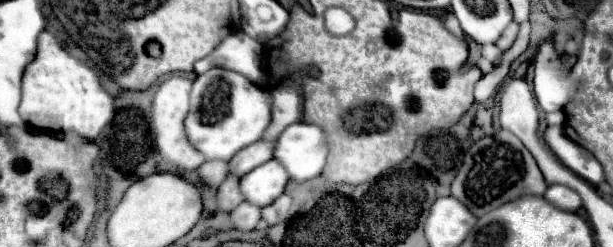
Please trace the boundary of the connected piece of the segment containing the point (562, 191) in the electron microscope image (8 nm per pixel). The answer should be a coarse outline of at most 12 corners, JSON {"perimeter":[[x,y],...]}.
{"perimeter":[[550,185],[544,199],[562,211],[582,205],[578,193],[564,185]]}

